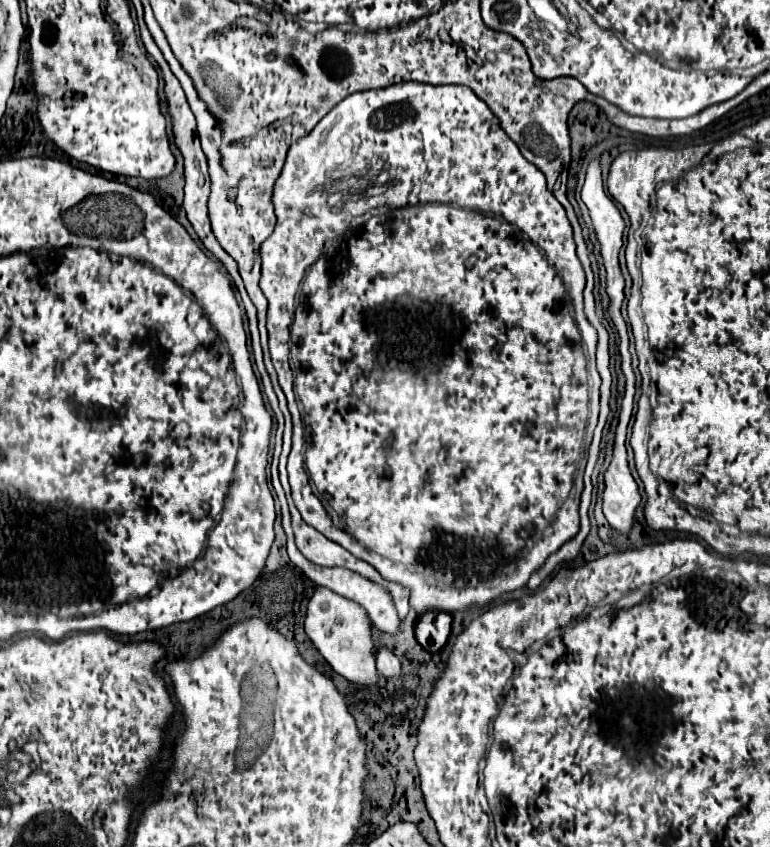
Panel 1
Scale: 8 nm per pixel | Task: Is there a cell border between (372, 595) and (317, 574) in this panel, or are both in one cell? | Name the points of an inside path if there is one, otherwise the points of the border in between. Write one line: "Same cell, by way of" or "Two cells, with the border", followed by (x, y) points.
Same cell, by way of (321, 578)

